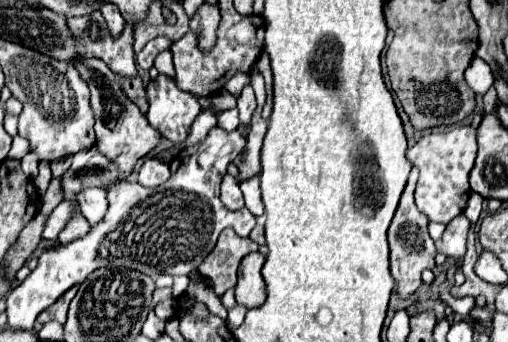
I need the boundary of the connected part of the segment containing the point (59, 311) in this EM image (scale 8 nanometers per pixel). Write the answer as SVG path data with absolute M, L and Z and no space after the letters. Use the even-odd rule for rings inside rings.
M71 287L61 299L57 299L57 303L53 303L53 307L47 307L47 309L37 317L37 321L39 321L41 325L47 323L47 321L65 323L65 319L67 319L67 309L69 309L71 299L75 297L75 291L77 291L77 287Z

